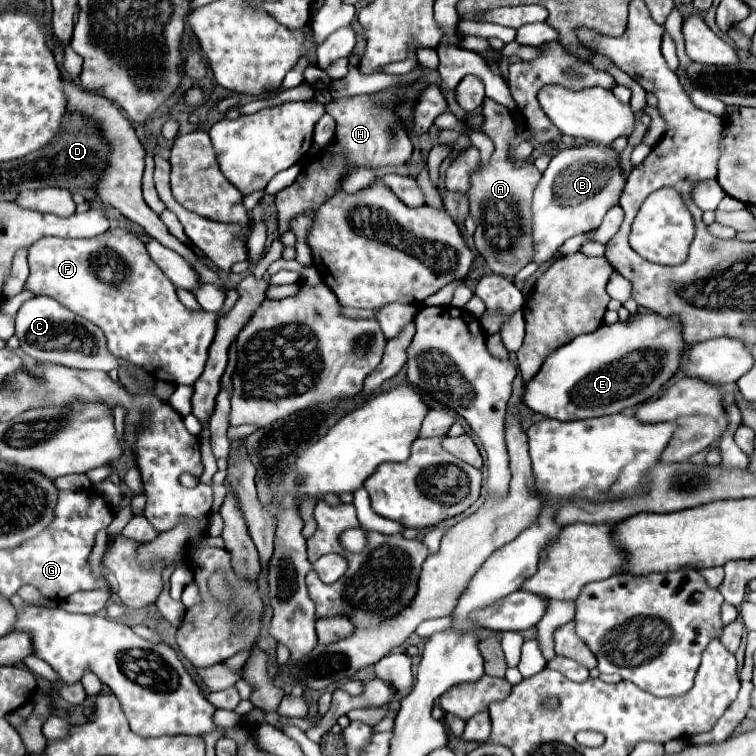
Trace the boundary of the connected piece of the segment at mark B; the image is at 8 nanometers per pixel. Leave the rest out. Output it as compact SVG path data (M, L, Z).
M586 143L570 145L558 151L548 169L542 173L534 189L532 215L534 215L534 259L536 263L552 261L556 249L570 237L596 229L604 215L620 201L626 179L620 167L620 155L612 145Z

